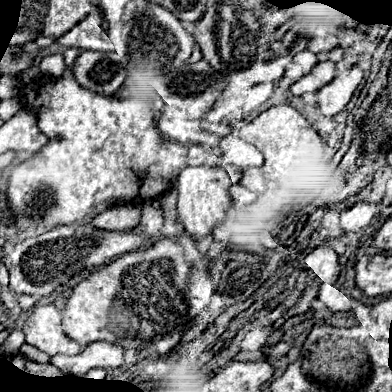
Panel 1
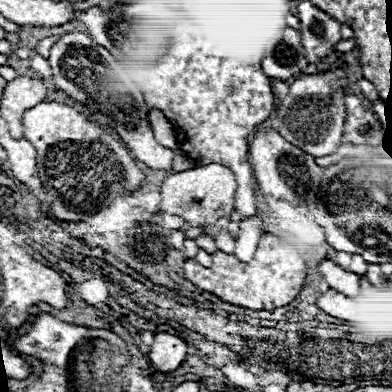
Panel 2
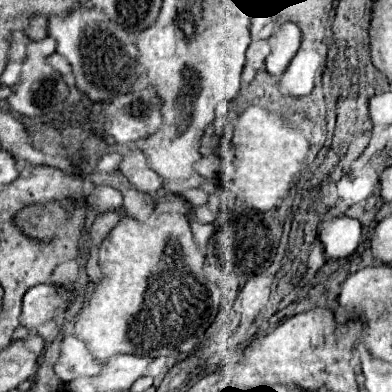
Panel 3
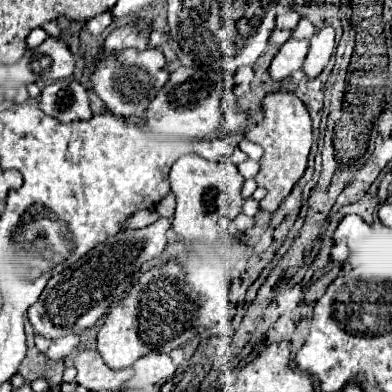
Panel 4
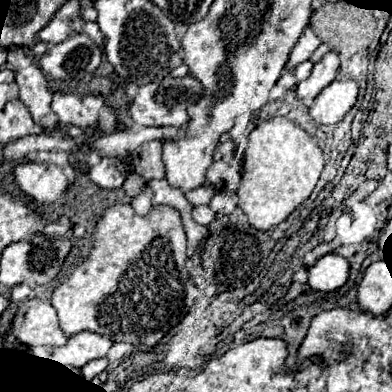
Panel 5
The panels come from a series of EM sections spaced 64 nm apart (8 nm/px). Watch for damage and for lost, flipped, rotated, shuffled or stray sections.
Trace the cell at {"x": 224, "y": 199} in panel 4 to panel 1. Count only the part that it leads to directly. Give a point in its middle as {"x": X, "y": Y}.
{"x": 203, "y": 200}

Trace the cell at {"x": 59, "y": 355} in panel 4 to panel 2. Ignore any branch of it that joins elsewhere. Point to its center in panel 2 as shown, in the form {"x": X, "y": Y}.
{"x": 40, "y": 66}

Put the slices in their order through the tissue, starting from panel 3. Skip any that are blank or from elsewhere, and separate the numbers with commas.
3, 5, 1, 2, 4

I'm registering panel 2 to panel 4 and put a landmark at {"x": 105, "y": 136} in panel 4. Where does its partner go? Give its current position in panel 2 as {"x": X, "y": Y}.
{"x": 251, "y": 102}

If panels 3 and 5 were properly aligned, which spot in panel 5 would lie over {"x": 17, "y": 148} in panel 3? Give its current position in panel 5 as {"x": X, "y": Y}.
{"x": 35, "y": 104}

